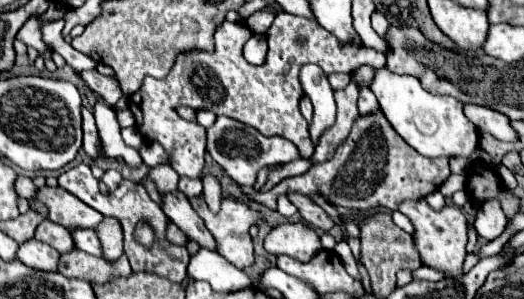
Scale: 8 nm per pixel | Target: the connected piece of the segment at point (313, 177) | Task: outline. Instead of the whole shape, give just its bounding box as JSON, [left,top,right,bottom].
[242,113,450,211]

